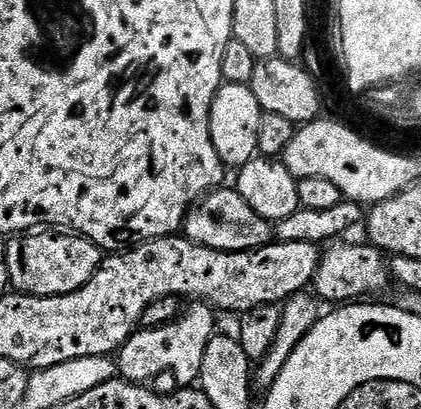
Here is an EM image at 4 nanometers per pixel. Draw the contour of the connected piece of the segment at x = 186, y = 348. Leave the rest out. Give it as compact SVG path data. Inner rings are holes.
M203 302L191 306L193 308L173 324L164 324L161 328L141 327L133 332L118 353L118 372L123 379L144 386L152 382L148 380L156 380L169 372L180 386L192 386L199 381L206 346L218 332L217 313Z

